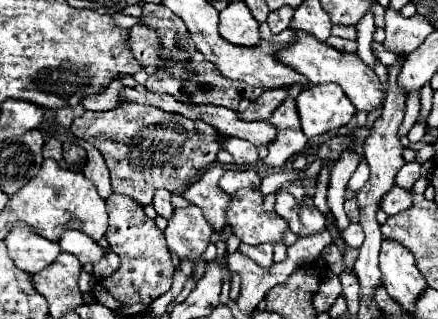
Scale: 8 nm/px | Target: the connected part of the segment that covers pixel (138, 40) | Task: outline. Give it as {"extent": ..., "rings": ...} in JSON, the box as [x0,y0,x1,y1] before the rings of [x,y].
{"extent":[127,24,161,74],"rings":[[[141,24],[133,26],[129,30],[127,46],[131,48],[131,52],[135,52],[135,56],[139,58],[139,62],[147,70],[147,74],[153,74],[157,70],[157,66],[161,64],[161,58],[159,58],[161,42],[157,40],[157,36],[147,26],[145,28]]]}

